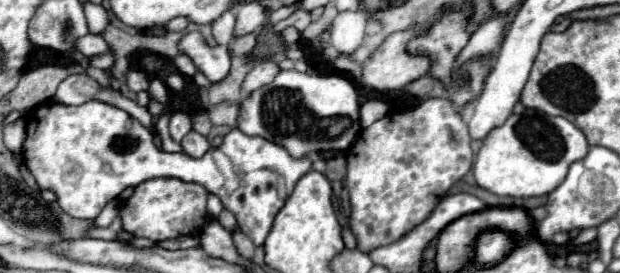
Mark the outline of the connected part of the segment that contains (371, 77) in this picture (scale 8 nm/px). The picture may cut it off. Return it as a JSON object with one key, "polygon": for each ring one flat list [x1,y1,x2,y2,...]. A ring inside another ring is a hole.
{"polygon":[[412,26,412,28,408,28,408,30,390,34,390,36,374,50,374,54,366,60,364,70,362,70,362,74,364,74,362,84,364,84,364,86,370,86,370,88,374,88,374,90,378,90,378,92,390,92,390,90,404,88,404,86,408,86,410,82,426,76,426,74,430,72,432,60,430,60,428,56,422,56,422,54,414,56,414,54,410,54,410,52,406,50,406,44,408,44,412,38,422,36,424,32,426,32,424,26]]}

